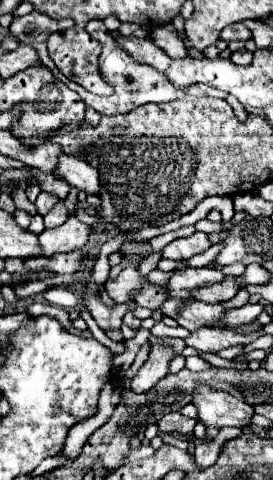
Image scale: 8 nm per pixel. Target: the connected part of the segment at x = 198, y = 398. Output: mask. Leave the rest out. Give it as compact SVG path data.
M198 385L192 395L192 403L198 409L198 419L204 421L206 427L246 429L252 425L254 407L246 405L240 399L234 399L224 391L214 391L206 385Z

